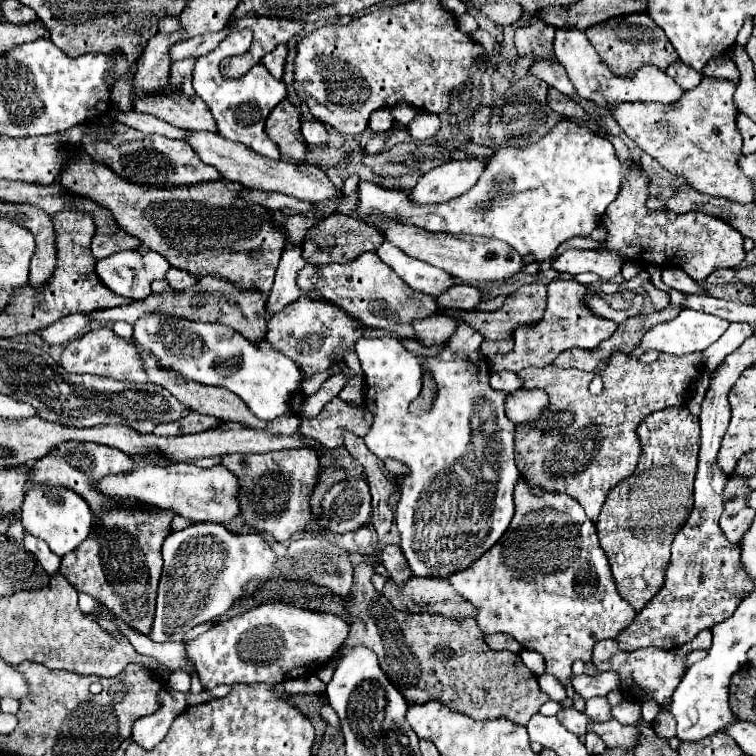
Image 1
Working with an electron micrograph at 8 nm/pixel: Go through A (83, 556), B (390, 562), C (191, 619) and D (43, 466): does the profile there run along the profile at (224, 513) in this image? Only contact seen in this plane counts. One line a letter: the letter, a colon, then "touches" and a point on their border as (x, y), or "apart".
A: touches (165, 509)
B: apart
C: touches (198, 522)
D: touches (117, 496)

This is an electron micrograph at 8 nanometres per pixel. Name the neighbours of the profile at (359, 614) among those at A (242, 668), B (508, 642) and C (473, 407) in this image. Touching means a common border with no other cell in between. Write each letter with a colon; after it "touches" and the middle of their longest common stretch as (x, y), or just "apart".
A: touches (341, 646)
B: touches (498, 650)
C: touches (370, 449)

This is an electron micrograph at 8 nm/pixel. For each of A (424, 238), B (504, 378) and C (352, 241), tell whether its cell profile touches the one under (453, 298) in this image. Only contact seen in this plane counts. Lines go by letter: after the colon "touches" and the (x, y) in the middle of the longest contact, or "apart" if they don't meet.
A: touches (465, 282)
B: apart
C: apart

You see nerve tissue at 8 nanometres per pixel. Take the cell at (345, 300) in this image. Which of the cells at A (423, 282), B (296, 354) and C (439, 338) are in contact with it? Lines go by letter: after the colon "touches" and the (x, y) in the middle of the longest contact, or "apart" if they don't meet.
A: touches (401, 278)
B: touches (348, 314)
C: touches (419, 319)

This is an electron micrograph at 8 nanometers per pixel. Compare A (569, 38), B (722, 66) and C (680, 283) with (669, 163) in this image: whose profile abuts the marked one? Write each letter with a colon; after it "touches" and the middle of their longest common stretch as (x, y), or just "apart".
A: touches (648, 102)
B: touches (720, 78)
C: apart

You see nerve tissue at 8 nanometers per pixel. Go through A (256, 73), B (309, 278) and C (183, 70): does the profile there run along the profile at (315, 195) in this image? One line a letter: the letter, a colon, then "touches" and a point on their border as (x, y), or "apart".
A: touches (247, 146)
B: apart
C: touches (199, 130)

